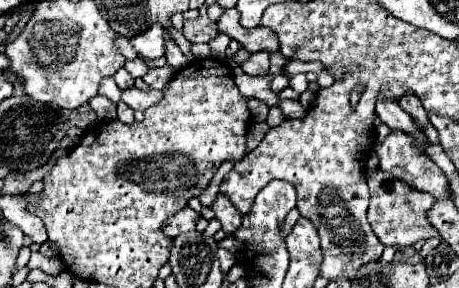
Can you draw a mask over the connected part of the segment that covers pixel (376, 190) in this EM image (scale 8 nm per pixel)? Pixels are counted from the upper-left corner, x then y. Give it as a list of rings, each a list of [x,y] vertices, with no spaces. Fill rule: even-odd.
[[[378,170],[374,176],[368,178],[370,186],[370,208],[368,208],[368,222],[384,246],[414,246],[420,240],[440,238],[438,230],[428,222],[426,214],[434,206],[436,198],[430,194],[416,192],[408,188],[404,182],[396,180],[390,172]]]

